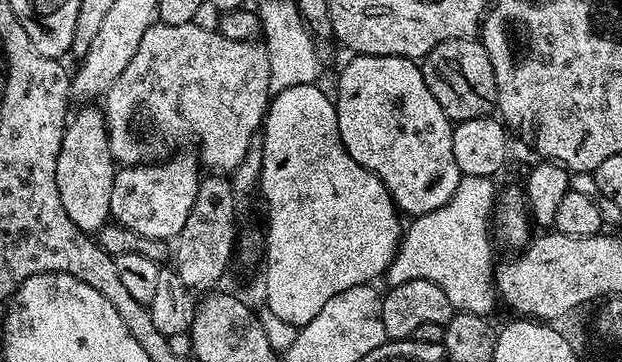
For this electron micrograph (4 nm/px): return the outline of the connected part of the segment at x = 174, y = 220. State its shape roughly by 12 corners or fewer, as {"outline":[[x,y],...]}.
{"outline":[[197,154],[119,166],[110,219],[170,241],[192,211]]}

